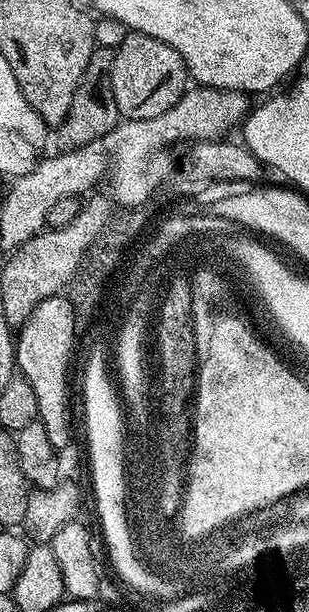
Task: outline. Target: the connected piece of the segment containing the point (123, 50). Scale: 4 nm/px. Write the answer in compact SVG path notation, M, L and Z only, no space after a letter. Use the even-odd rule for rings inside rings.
M129 31L116 46L111 67L111 91L115 95L118 114L126 121L155 119L155 115L171 111L185 93L189 80L179 51L163 43L163 39L151 39L151 35Z

